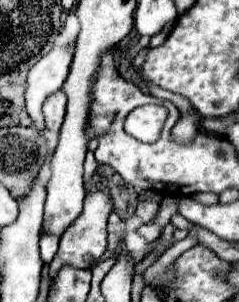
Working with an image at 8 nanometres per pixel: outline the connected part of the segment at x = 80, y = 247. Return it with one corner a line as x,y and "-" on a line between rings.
95,192
89,194
85,198
85,208
81,212
81,216
69,226
69,230
61,236
61,244
59,244
59,252
55,254
53,262
49,264
49,278
51,282
55,280
57,272
61,270
61,266
73,266
73,268
91,268
95,262
101,260
101,256
107,250
107,218
113,212
113,202
111,196
103,194
103,192

